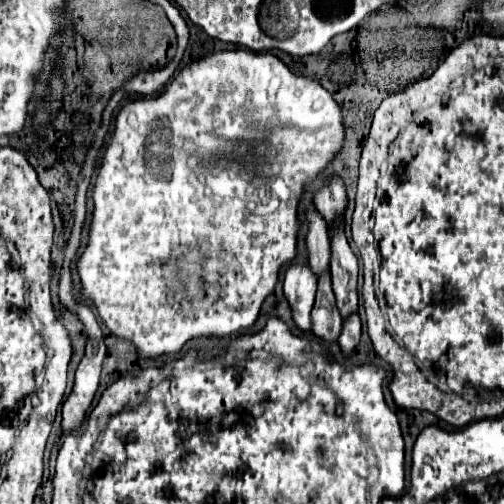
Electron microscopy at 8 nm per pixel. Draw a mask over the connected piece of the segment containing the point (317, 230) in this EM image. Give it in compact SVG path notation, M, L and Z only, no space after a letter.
M315 208L307 210L309 220L309 234L307 234L307 248L309 248L309 264L313 274L317 278L323 276L323 272L329 272L329 260L331 260L331 240L327 238L327 228L323 218Z

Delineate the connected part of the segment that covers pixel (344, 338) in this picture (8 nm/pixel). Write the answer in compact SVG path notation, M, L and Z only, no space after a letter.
M353 314L343 322L343 332L339 336L339 346L343 356L351 356L359 340L361 340L361 322L359 322L359 316Z

